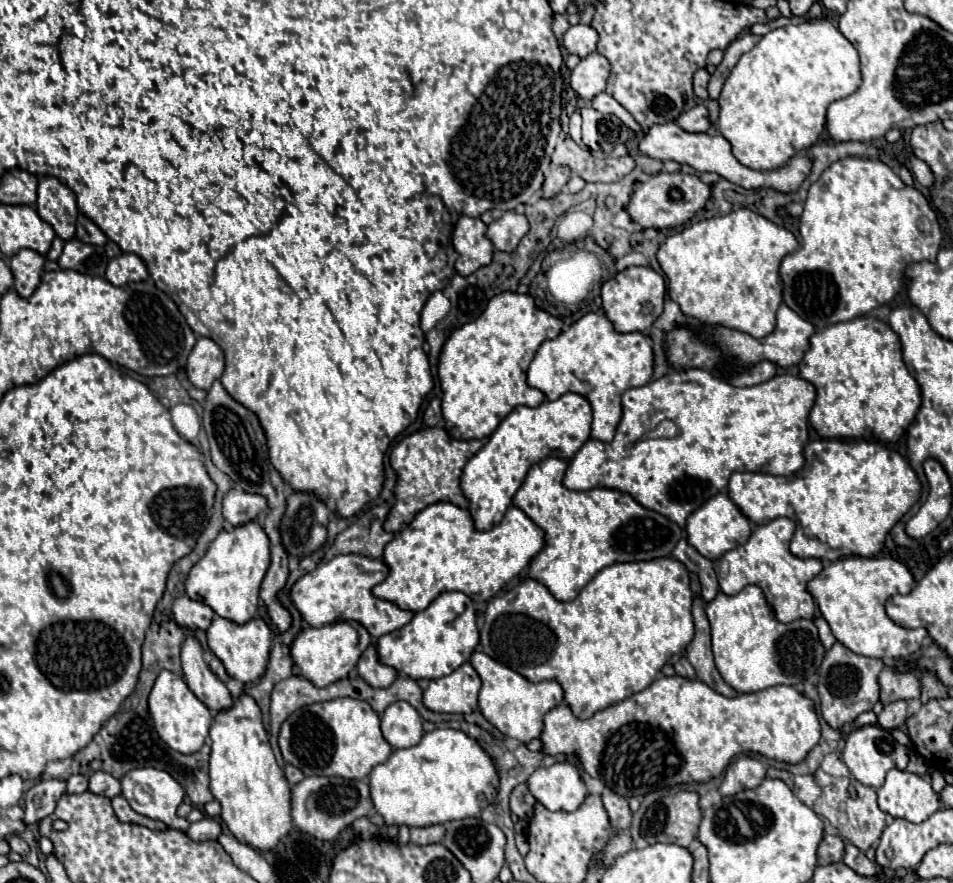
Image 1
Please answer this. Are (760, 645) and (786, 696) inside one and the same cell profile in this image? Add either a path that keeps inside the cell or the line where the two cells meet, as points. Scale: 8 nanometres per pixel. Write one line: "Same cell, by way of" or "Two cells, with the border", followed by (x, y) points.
Two cells, with the border (740, 694), (759, 692), (760, 690), (765, 690), (766, 688), (771, 688), (772, 686), (779, 685), (794, 687)

